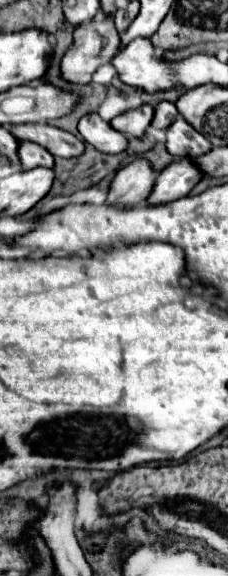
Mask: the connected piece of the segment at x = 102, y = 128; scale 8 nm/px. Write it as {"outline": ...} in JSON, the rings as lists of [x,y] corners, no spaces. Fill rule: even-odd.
{"outline":[[[97,112],[85,114],[79,120],[79,134],[87,144],[91,144],[93,148],[107,152],[107,154],[119,154],[127,148],[125,136],[121,132],[113,130],[109,126],[109,122],[101,120],[101,116]]]}

